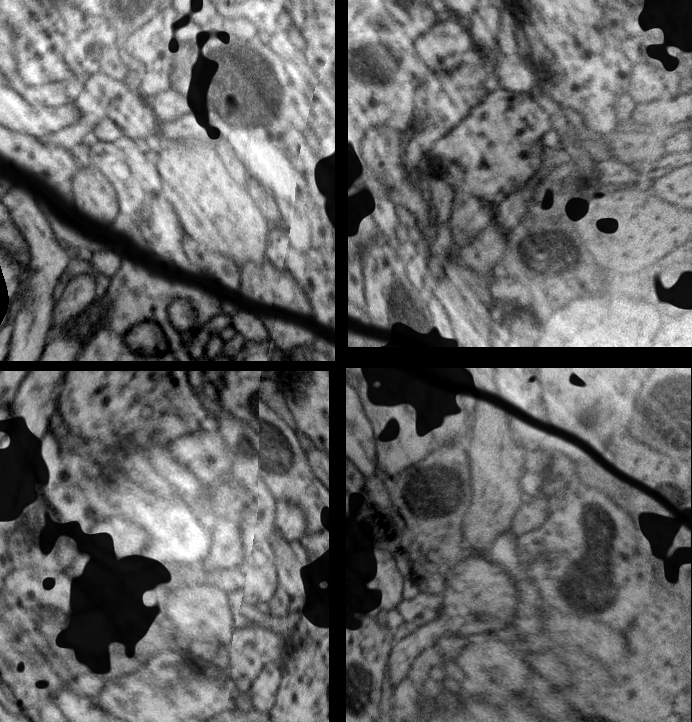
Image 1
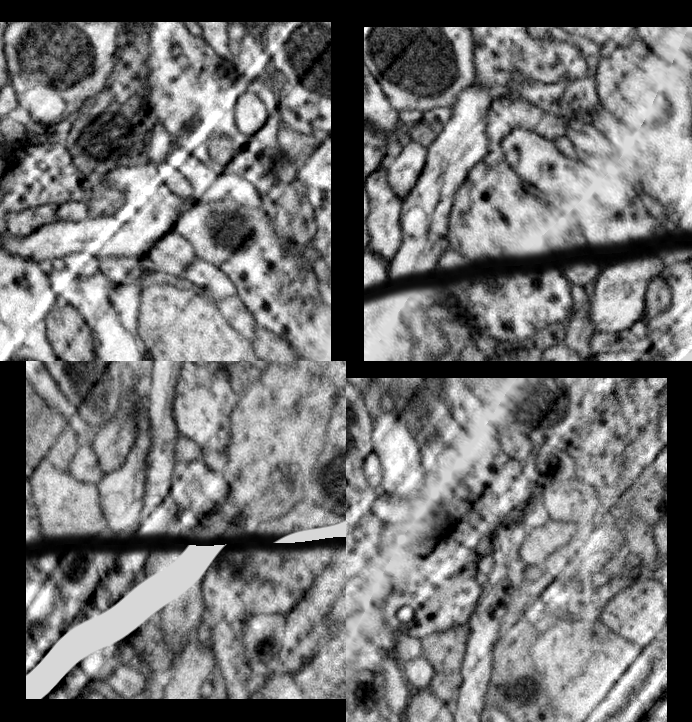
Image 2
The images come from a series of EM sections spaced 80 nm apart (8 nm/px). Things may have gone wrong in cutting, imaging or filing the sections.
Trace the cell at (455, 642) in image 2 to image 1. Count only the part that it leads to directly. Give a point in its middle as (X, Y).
(468, 216)

